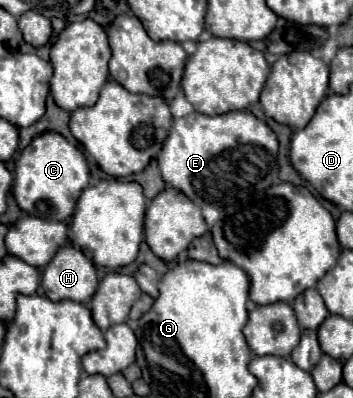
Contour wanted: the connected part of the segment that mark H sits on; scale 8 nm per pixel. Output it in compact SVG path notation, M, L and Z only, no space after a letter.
M64 246L64 248L60 248L60 252L56 252L56 256L52 258L52 262L42 272L42 286L44 286L46 296L50 300L76 300L80 304L88 304L90 298L92 298L92 294L96 292L96 286L98 286L96 268L80 252L80 248L76 248L76 246Z

